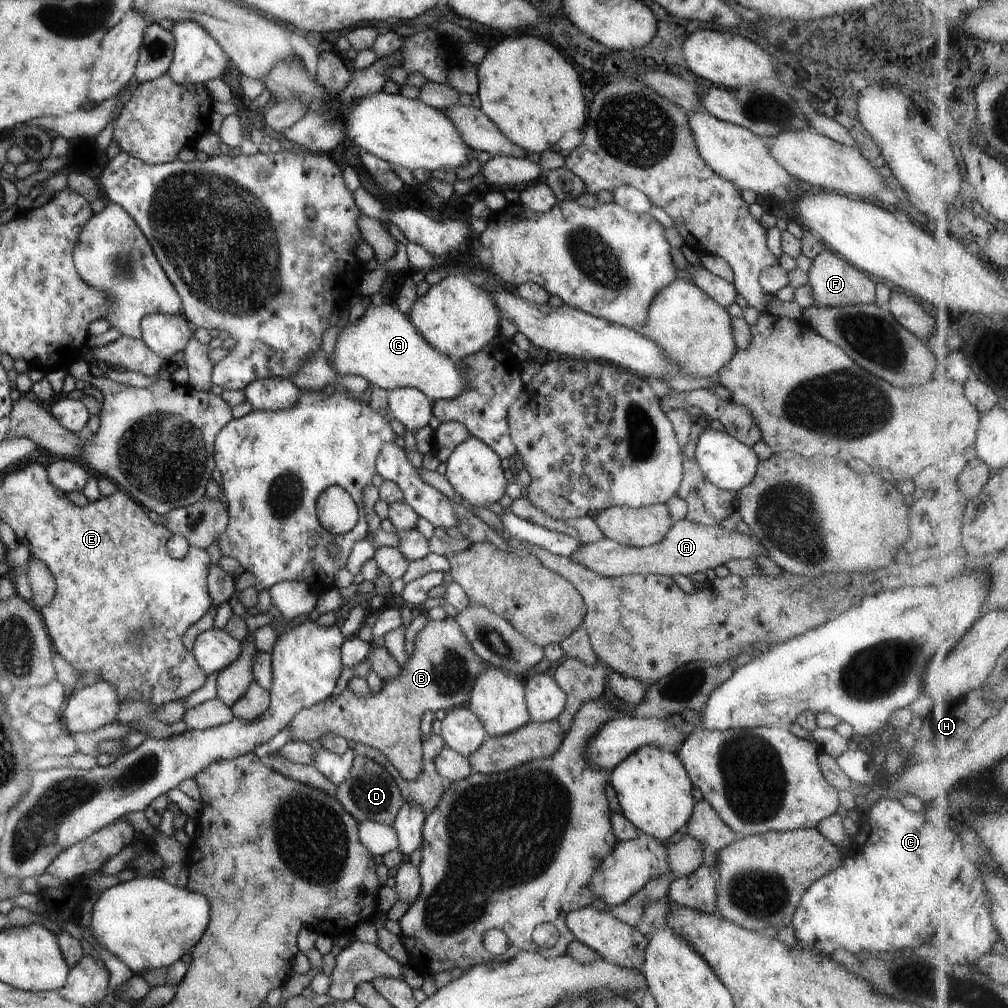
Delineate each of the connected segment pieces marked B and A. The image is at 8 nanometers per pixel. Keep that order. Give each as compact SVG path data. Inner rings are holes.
M453 617L428 619L415 634L413 652L400 666L397 678L382 682L377 692L357 696L343 688L337 696L329 696L295 712L288 722L289 741L309 742L325 734L341 736L348 743L363 744L379 750L403 780L415 780L421 772L421 736L419 722L423 712L448 711L464 706L475 678L487 665L473 652L463 630Z
M681 519L675 521L665 536L655 544L635 548L617 544L603 537L595 542L581 544L568 559L603 577L611 578L630 574L689 576L693 573L704 573L709 568L714 569L735 558L754 559L757 556L767 557L767 550L752 535L727 530L717 525L707 526Z

